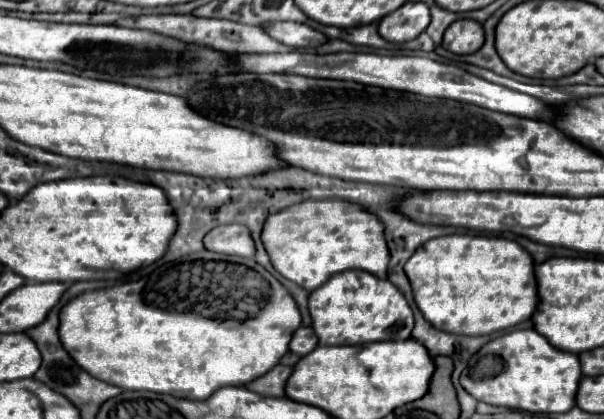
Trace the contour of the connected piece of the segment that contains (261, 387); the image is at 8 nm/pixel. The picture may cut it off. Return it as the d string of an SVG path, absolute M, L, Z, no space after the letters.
M278 363L274 369L264 373L264 377L258 377L258 379L246 383L244 387L248 387L250 391L256 391L258 395L282 397L284 395L284 385L286 385L286 379L290 377L290 373L292 373L292 367L286 367L286 365Z

